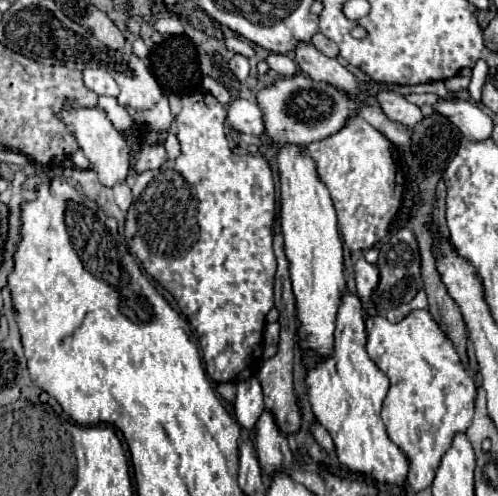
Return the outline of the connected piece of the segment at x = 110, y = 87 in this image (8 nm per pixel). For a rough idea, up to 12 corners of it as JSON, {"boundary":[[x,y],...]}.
{"boundary":[[84,69],[84,83],[98,95],[118,95],[102,69]]}

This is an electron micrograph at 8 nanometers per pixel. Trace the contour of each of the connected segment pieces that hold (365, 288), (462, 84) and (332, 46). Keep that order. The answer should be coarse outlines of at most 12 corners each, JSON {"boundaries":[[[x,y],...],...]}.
{"boundaries":[[[360,257],[356,263],[356,291],[368,317],[378,315],[372,303],[378,267]],[[458,75],[444,81],[449,91],[467,89],[471,77]],[[322,33],[312,37],[312,45],[326,57],[338,57],[338,45]]]}

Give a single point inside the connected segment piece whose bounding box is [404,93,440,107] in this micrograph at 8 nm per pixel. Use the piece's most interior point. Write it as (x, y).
(419, 100)

